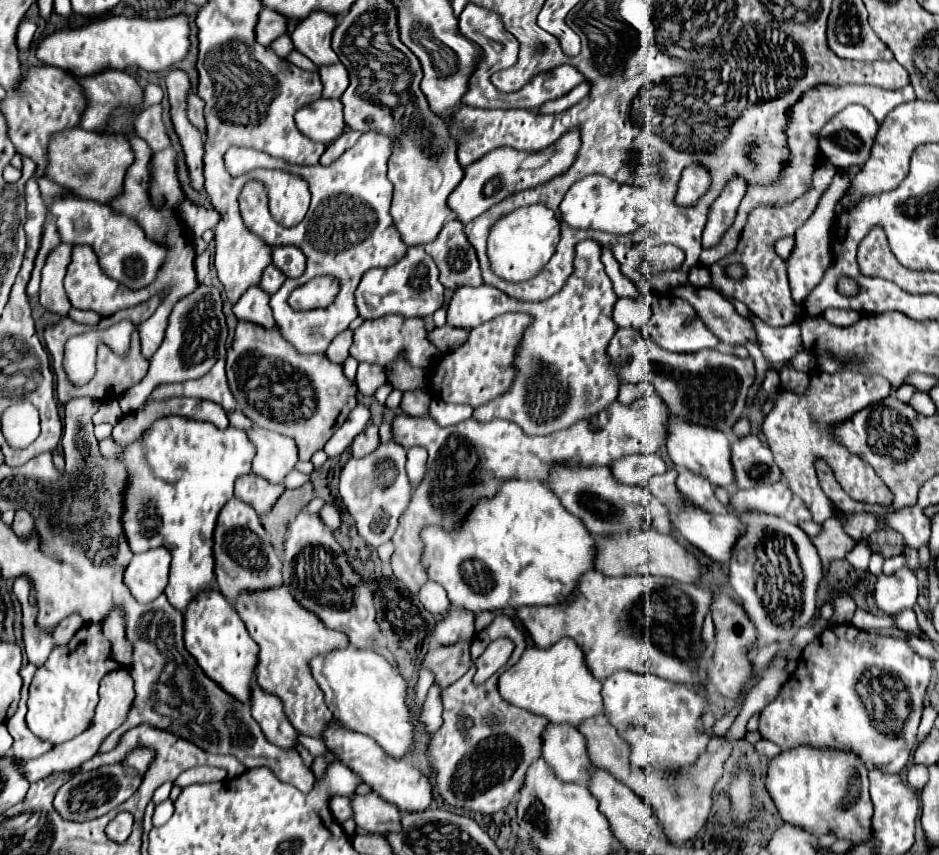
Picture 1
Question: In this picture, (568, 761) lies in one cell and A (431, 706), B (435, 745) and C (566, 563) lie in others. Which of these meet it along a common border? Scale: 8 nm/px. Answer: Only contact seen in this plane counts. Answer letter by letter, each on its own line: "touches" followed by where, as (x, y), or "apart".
A: apart
B: touches (541, 738)
C: apart

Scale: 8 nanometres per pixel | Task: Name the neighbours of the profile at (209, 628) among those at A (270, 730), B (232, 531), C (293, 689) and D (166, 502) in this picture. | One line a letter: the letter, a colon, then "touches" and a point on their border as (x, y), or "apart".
A: touches (250, 692)
B: touches (222, 594)
C: touches (250, 637)
D: touches (196, 595)

